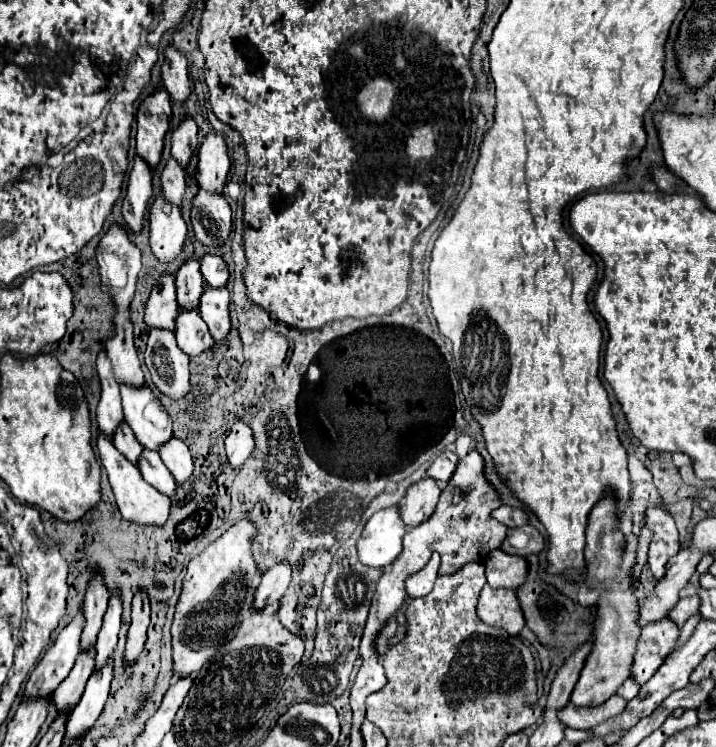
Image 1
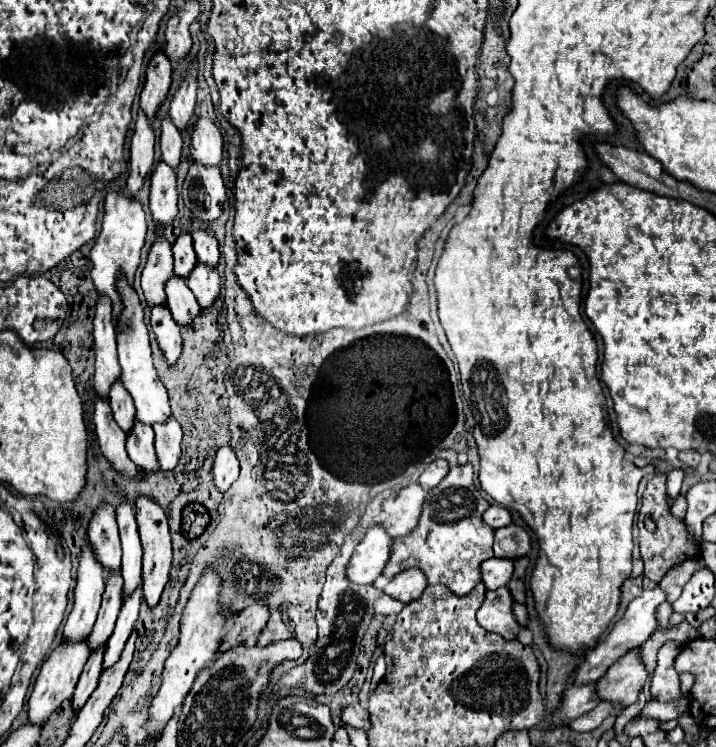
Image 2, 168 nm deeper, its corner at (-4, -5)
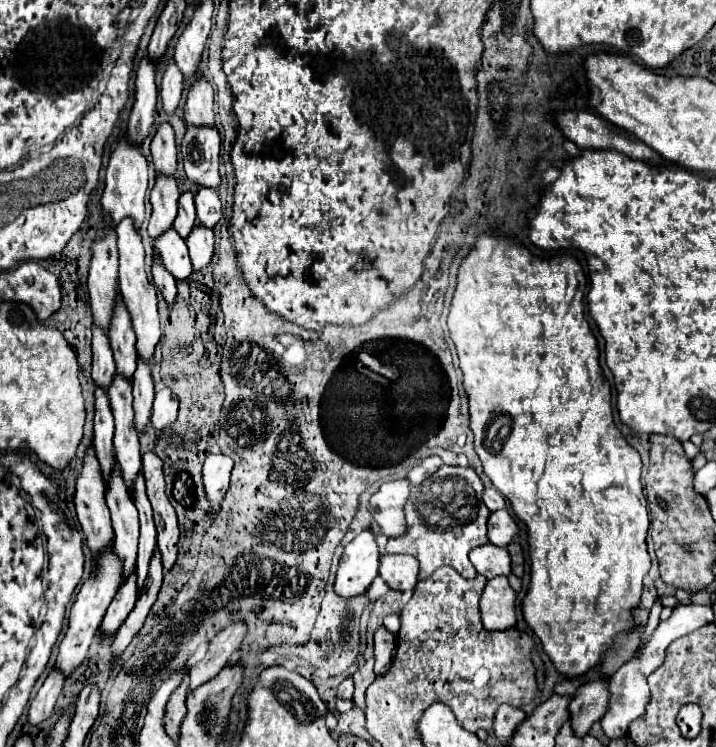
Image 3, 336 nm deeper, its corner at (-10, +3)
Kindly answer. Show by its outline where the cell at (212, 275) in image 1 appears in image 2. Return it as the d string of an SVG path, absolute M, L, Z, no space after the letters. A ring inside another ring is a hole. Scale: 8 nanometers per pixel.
M196 229L192 231L192 239L194 239L194 251L198 255L198 261L202 261L208 267L216 267L220 259L220 251L218 251L218 241L214 237L214 231Z

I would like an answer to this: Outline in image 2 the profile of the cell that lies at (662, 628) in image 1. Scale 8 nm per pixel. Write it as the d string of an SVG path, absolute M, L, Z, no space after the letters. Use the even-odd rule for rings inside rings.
M630 651L620 657L598 681L596 695L600 701L612 701L614 705L628 707L636 703L636 695L646 683L646 669L638 659L638 651Z

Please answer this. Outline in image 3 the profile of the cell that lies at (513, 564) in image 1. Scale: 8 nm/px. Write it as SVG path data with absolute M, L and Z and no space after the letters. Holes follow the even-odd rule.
M488 543L486 547L478 547L470 551L470 561L476 567L476 571L480 575L484 575L486 579L494 579L498 575L510 575L510 555L508 549L504 547L496 547L492 543Z

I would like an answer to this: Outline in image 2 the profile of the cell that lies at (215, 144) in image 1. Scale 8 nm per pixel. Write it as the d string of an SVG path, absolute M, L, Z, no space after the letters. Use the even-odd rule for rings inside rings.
M198 117L190 129L190 153L204 165L220 165L222 133L208 117Z

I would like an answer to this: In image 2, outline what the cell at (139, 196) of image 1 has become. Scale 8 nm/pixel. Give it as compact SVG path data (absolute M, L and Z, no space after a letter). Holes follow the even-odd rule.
M138 109L138 117L136 117L132 141L130 141L130 173L126 181L126 187L132 195L138 195L146 175L152 171L154 143L156 143L156 137L152 131L152 125L148 117L144 117L144 111Z

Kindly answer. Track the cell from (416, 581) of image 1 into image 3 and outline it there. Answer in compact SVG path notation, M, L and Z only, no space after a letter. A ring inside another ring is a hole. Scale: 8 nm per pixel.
M382 555L380 577L396 591L414 591L420 565L410 555Z

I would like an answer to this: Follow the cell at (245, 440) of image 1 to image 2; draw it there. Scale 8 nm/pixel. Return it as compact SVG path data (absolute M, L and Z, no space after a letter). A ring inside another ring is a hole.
M224 445L220 447L220 451L214 457L214 465L212 465L212 473L214 473L214 487L218 491L228 491L230 485L238 479L240 473L240 463L232 451L232 447Z

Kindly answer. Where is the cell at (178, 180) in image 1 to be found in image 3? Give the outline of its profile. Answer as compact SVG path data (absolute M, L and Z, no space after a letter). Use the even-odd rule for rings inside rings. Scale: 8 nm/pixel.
M170 63L166 73L164 73L162 85L160 85L160 97L162 97L162 103L164 103L164 111L168 115L176 113L180 99L182 99L182 89L184 89L182 73L176 69L176 63Z

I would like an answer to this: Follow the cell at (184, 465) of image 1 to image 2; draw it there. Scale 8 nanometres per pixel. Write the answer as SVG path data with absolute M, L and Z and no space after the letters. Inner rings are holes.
M168 417L164 425L154 425L156 433L156 457L160 459L160 469L170 471L176 467L180 459L180 443L182 443L182 429L174 417Z

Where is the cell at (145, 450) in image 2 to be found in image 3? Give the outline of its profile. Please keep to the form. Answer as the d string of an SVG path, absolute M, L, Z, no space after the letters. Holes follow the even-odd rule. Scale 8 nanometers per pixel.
M138 361L138 369L134 373L134 425L140 435L146 433L146 427L150 423L152 413L152 401L154 401L154 381L150 375L150 369Z

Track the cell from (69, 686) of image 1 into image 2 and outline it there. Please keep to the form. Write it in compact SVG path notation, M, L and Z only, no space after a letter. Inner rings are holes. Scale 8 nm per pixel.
M120 569L108 573L106 591L104 591L104 597L102 597L102 607L100 607L98 619L94 623L94 629L88 637L88 643L90 643L92 651L98 649L100 645L106 645L108 637L112 635L114 623L116 623L116 617L118 617L120 605L122 605L122 601L120 601L122 589L124 589L124 581L120 581Z

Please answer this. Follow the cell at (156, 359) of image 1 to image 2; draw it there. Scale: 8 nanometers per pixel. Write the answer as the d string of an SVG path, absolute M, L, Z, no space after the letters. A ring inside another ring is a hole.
M156 305L152 309L150 323L156 333L158 345L164 351L166 361L176 363L180 357L180 351L182 351L182 339L180 339L180 327L176 325L176 321L172 321L172 313L170 313L168 305Z

